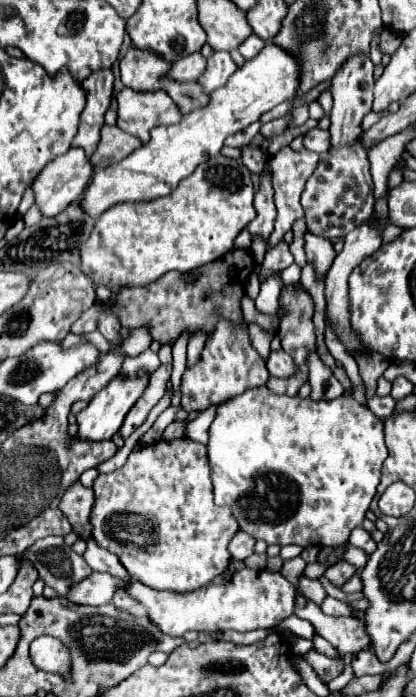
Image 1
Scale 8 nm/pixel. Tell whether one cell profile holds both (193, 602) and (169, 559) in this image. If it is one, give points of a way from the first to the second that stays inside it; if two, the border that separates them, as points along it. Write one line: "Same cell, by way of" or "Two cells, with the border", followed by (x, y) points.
Two cells, with the border (132, 578), (138, 579), (147, 587), (177, 593), (195, 592), (195, 589), (203, 588), (205, 585), (210, 584), (211, 581), (216, 581)

